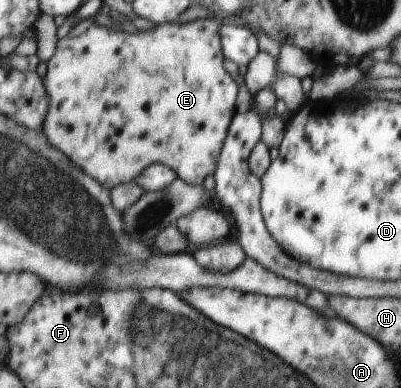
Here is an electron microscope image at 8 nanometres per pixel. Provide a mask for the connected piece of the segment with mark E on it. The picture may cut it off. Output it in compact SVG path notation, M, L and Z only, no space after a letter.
M93 18L84 19L77 22L70 33L60 39L56 45L57 52L48 63L48 71L44 76L44 84L47 84L48 92L52 97L51 111L48 114L44 131L47 133L51 143L67 153L69 157L80 168L84 169L94 180L99 180L100 184L108 185L109 189L114 189L124 183L136 183L140 174L148 170L153 164L166 164L174 168L180 177L194 186L203 186L208 176L215 176L218 170L220 159L223 155L223 148L228 138L230 126L236 116L236 106L238 106L238 94L240 94L240 84L234 80L234 76L226 68L226 55L220 30L224 22L217 18L196 20L196 22L169 22L168 24L157 25L146 32L130 34L120 32L112 27L100 26Z

